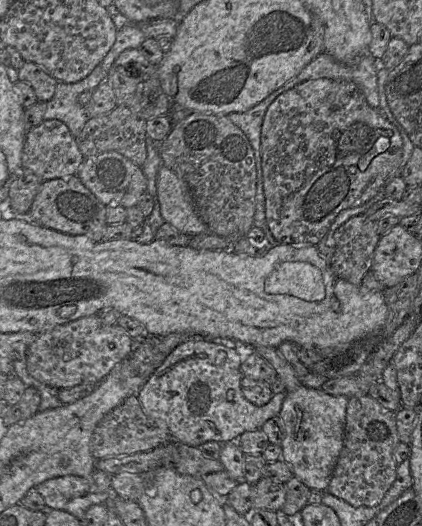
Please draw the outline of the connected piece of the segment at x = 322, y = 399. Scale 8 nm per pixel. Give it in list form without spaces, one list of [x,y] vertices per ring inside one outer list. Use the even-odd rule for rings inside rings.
[[[260,346],[250,350],[265,359],[285,385],[286,396],[279,413],[283,422],[281,459],[292,468],[294,476],[310,490],[326,491],[343,447],[349,398],[327,394],[321,388],[306,387],[276,347]]]

